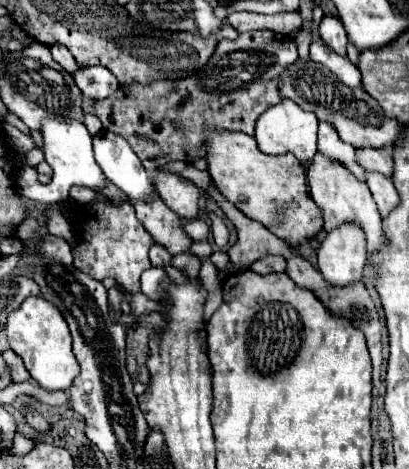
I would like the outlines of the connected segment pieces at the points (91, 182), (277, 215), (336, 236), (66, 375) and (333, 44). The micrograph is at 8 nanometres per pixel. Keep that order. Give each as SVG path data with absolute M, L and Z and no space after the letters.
M43 120L41 122L41 136L43 136L43 154L47 164L53 168L53 180L49 184L17 184L17 190L35 202L65 202L69 188L73 184L87 186L87 188L101 188L105 186L105 174L99 170L93 158L93 138L87 128L79 120Z
M207 130L207 164L209 164L209 174L213 176L213 182L219 188L219 192L231 204L235 204L247 218L261 222L267 230L271 230L277 238L281 238L289 246L301 246L303 242L315 238L323 230L323 224L325 224L323 214L307 192L305 168L293 154L267 156L257 148L253 136L247 136L247 134L215 134L215 132Z
M347 222L327 232L317 258L319 270L329 284L343 286L361 280L367 264L367 244L359 224Z
M27 298L7 320L7 338L11 350L23 360L27 372L45 390L67 390L79 374L79 364L71 352L71 336L63 314L45 298Z
M333 14L323 16L323 20L319 24L319 36L331 50L335 50L341 56L347 56L347 52L345 52L347 34L345 34L343 24L339 22L337 16L333 16Z

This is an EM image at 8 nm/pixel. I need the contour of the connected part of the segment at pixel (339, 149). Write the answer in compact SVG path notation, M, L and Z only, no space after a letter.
M327 122L319 124L319 152L343 162L359 180L365 180L365 170L355 162L355 148L351 144L341 142L335 128Z

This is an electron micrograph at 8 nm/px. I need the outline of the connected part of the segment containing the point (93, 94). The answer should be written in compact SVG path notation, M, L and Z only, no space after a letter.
M79 66L73 80L89 98L107 98L119 88L117 78L105 66Z

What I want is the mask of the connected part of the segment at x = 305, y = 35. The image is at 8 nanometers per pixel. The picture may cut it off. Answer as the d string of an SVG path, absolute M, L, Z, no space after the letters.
M301 29L295 36L295 42L298 46L298 55L302 60L309 59L309 46L312 42L312 33L308 30Z

